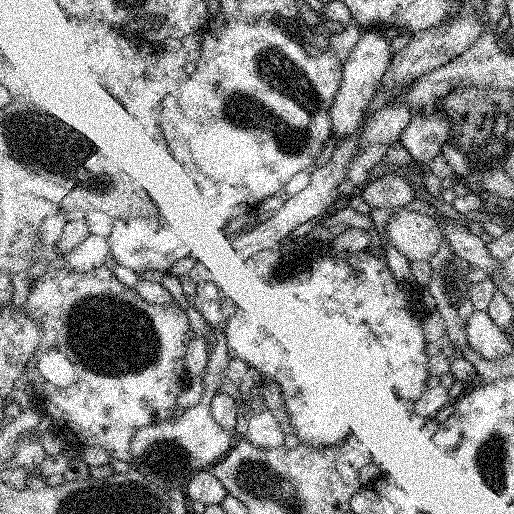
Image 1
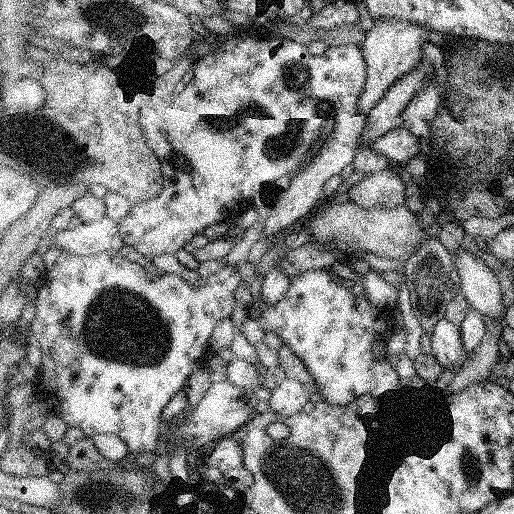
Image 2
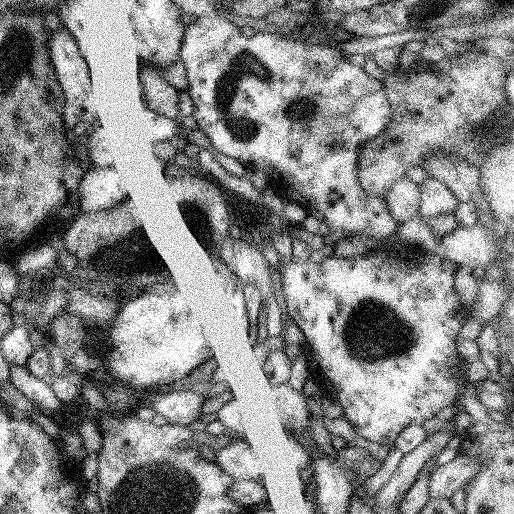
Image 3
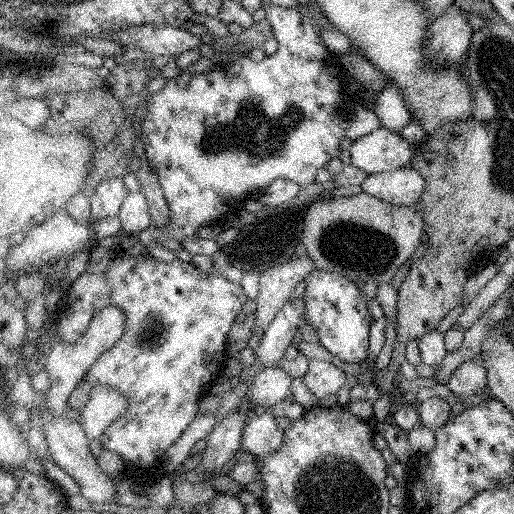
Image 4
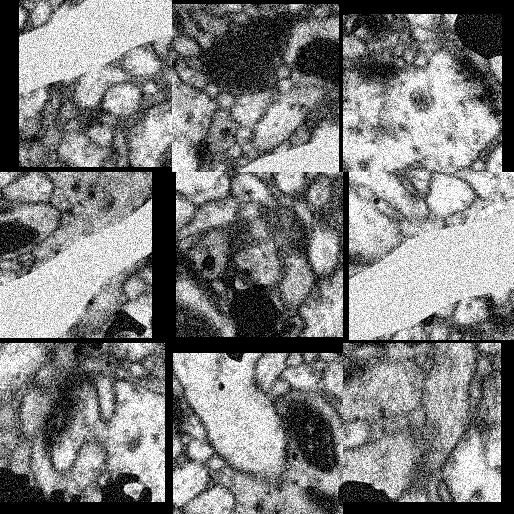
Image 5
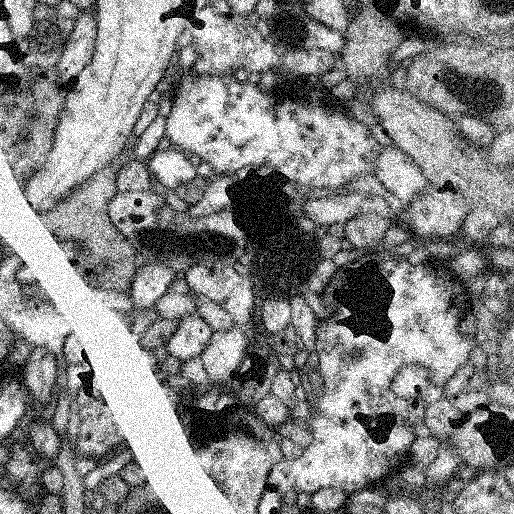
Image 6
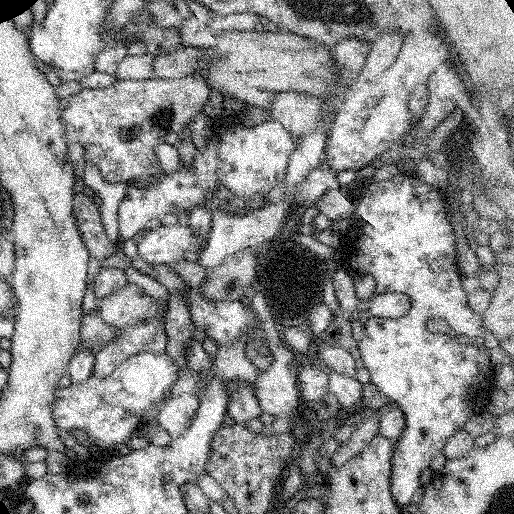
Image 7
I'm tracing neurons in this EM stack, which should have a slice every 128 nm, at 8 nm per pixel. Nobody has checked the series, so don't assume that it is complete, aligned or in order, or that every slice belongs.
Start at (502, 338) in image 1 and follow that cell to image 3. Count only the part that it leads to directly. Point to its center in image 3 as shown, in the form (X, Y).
(15, 347)

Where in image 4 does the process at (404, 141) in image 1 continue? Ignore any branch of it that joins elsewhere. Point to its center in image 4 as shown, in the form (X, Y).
(383, 150)

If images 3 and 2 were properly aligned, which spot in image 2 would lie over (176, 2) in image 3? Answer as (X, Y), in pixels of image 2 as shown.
(374, 22)

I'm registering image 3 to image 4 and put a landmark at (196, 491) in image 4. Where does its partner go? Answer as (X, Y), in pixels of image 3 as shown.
(339, 491)

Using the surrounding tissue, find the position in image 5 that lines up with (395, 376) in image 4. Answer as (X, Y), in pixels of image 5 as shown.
(257, 213)

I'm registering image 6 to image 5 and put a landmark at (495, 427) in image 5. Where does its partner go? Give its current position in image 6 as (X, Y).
(325, 108)

